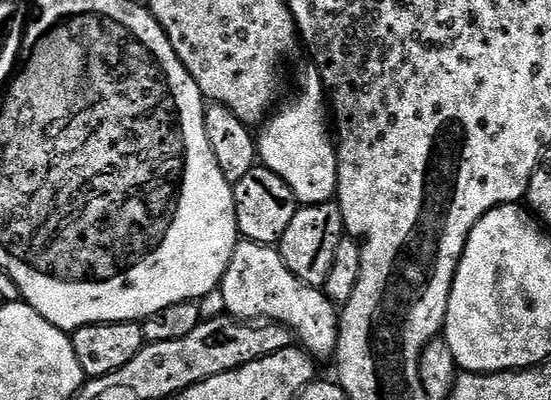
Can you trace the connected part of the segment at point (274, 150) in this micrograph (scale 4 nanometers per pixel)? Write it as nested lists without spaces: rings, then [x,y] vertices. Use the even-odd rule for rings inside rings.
[[[309,71],[302,76],[302,93],[286,105],[283,103],[261,125],[262,133],[259,131],[256,136],[261,167],[279,176],[302,206],[329,204],[338,190],[338,150],[328,127],[328,97],[317,71]]]

